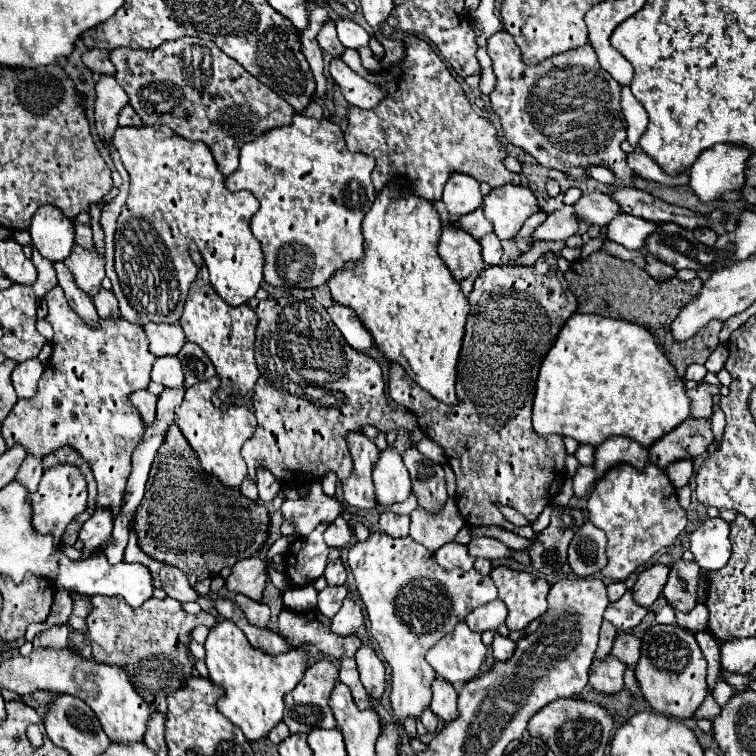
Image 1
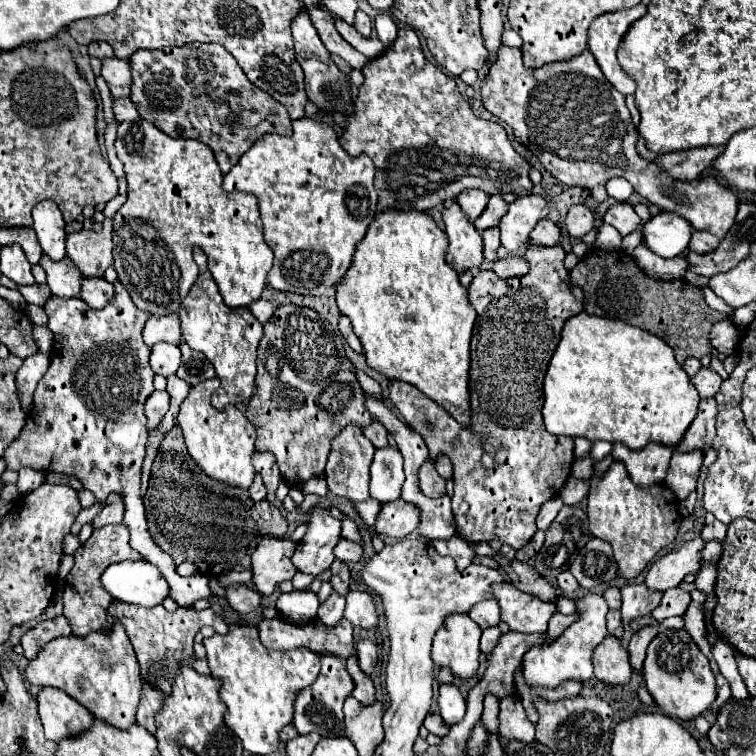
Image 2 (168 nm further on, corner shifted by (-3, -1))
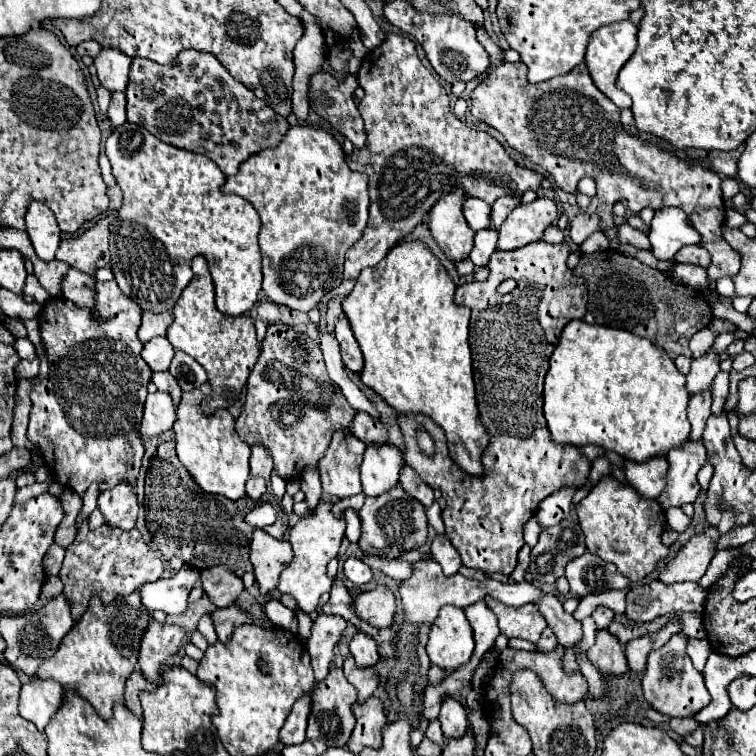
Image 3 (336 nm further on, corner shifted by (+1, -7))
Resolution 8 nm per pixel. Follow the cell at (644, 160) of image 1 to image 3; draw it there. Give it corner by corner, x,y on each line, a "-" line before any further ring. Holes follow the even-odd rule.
737,147
737,149
727,151
727,153
723,153
723,151
711,151
709,157
707,157
707,161
713,163
713,169
717,173
727,175
727,177
735,177
737,175
737,159
741,157
741,153
743,153
743,147
741,149

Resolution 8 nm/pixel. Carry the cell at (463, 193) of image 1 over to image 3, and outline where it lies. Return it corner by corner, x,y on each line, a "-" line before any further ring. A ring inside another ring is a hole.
467,199
463,203
463,215
473,231
489,229
491,227
491,205
481,199

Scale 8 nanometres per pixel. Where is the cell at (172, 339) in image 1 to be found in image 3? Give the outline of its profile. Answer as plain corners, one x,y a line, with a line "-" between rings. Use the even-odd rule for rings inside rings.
143,311
143,317
141,317
141,327
139,327
139,339
143,343
147,343
149,339
153,337
159,337
159,335
165,335
169,323
173,321
173,315
169,311
163,311
163,313
151,313
151,311

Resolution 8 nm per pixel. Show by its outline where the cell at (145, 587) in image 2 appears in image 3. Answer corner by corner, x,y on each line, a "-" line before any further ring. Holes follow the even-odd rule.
185,565
169,579
157,579
141,585
141,599
149,611
161,609
167,615
183,613
189,605
189,593
195,583
195,569

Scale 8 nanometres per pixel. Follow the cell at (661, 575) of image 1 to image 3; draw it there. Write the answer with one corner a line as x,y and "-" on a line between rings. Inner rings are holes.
705,533
695,535
677,553
677,557
665,567
665,571
661,573
661,581
663,583
699,581
705,575
715,553
717,553
717,547
713,539
709,539

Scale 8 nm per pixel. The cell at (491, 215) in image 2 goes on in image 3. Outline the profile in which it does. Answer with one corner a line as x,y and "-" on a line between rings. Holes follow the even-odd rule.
505,195
501,199
497,199
493,203
493,211
491,211
491,219
493,219
493,227
499,229
501,223
507,219
507,215
521,203
521,197
511,197
511,195

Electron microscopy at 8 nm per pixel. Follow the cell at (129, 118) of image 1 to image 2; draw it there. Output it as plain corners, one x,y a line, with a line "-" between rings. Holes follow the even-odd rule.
129,97
125,101
113,103
113,113
115,113
115,119
119,123
123,123
123,121
137,121
139,119
139,111
135,109
135,105
131,103

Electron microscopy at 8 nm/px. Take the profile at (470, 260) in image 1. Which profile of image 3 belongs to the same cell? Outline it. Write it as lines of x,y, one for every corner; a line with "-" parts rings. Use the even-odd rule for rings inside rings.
461,187
451,189
431,207
427,223
431,237
437,241
439,249
447,255
447,259
455,263
467,259
469,251
473,249
473,231
469,229
461,213
463,201
465,201
463,189

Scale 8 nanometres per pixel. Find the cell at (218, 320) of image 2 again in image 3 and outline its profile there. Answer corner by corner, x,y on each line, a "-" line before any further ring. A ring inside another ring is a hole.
203,257
193,259
193,279
177,299
173,307
173,317
175,319
167,329
169,343
175,349
181,349
187,355
191,355
207,371
209,383
213,387
209,405
213,409
231,407
237,401
259,357
259,343
255,337
255,327
251,317
227,317
217,311
211,275
207,269
207,261

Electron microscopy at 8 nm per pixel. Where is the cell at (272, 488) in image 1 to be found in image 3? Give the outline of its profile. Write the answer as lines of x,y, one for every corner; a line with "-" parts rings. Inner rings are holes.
253,445
251,447
249,465
251,465
251,475
253,477
263,477
265,481
269,481
269,475
271,475
271,469
273,469
273,461
271,461
269,451
263,445

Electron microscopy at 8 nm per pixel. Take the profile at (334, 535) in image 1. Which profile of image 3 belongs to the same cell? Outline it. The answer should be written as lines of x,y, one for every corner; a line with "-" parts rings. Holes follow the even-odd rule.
349,557
343,563
343,573
355,585
365,585
365,583
369,583
373,579
373,573
371,573
369,565
365,565
361,559
355,559
355,557

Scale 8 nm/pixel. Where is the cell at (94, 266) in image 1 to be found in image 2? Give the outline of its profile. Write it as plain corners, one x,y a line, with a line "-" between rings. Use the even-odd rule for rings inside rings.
105,219
101,231
77,231
67,235
67,255
75,263
75,267
81,271
83,277
103,277
105,269
113,263
113,241
111,241
111,231
113,231
113,221

